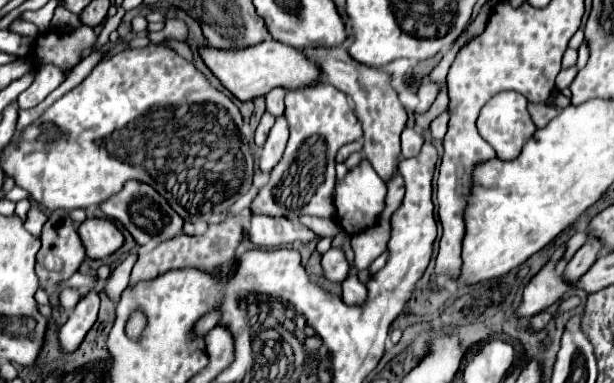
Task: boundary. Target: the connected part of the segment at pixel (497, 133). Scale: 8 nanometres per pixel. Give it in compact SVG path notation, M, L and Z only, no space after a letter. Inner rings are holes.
M504 91L504 93L494 95L482 107L480 117L478 117L478 133L482 135L482 139L486 139L494 147L498 159L502 161L518 157L524 143L534 135L534 131L536 131L536 125L528 113L528 99L516 91Z

